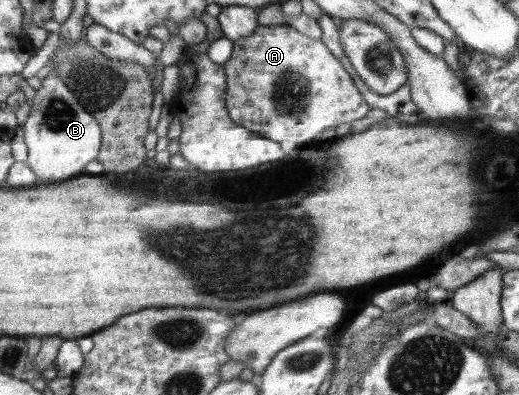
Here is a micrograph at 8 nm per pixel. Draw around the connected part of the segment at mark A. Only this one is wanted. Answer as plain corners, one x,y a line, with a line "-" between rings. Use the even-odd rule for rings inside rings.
284,23
258,25
251,35
237,39
234,44
233,57
224,63
228,75
226,102
232,118
263,139
275,140
275,143
293,141
295,145
316,143
315,137
323,129
361,119
370,110
349,71
320,39
313,39

